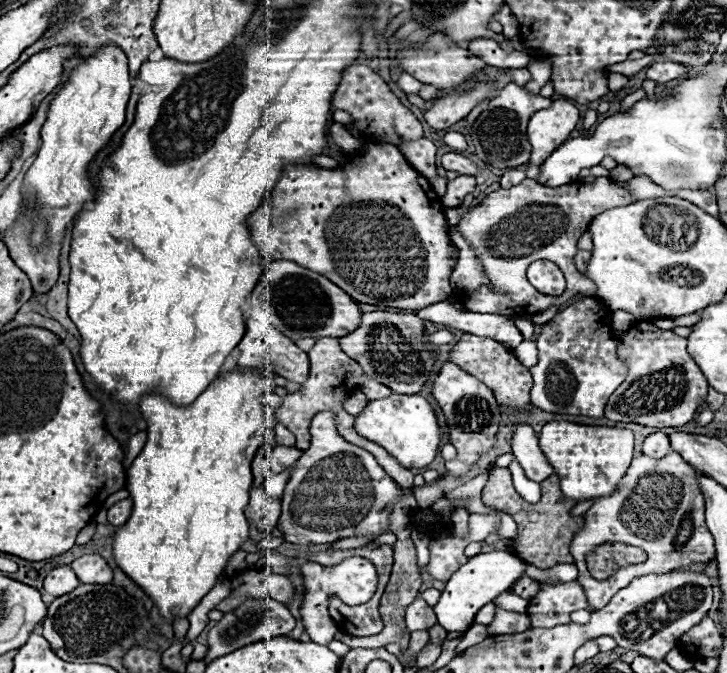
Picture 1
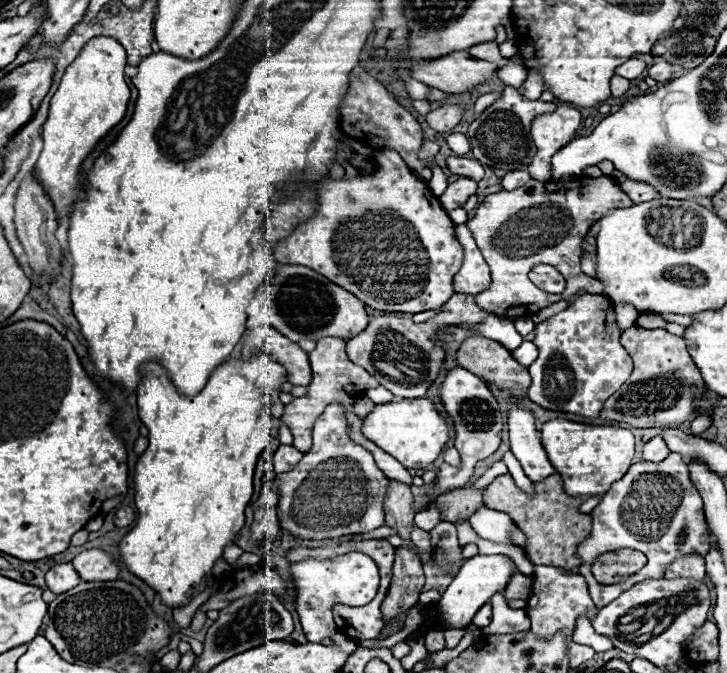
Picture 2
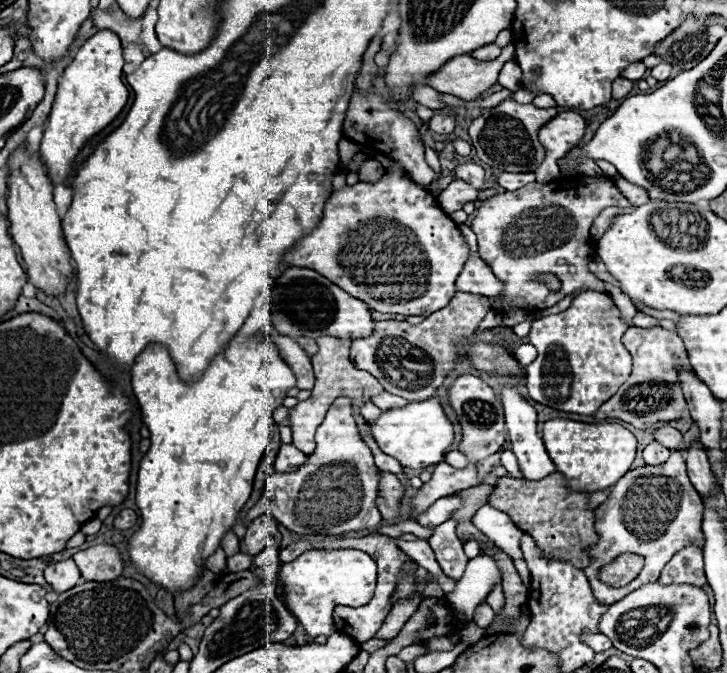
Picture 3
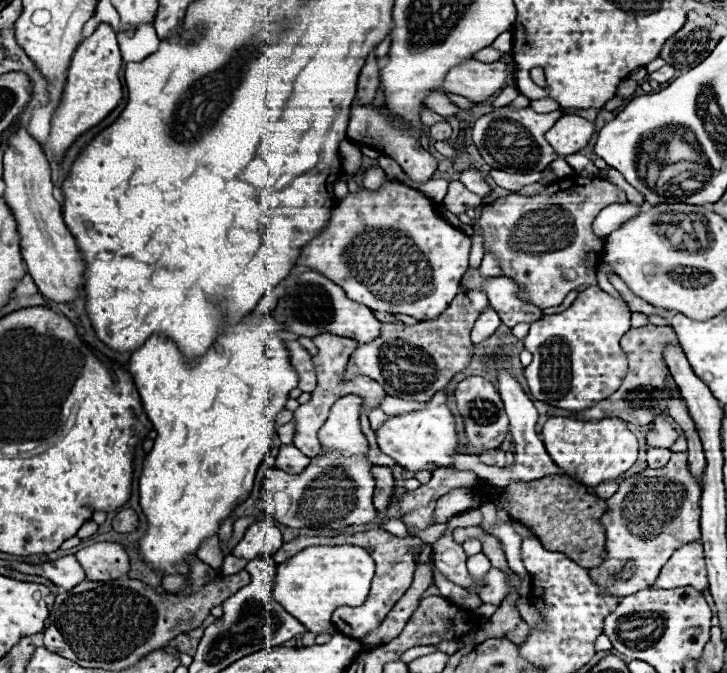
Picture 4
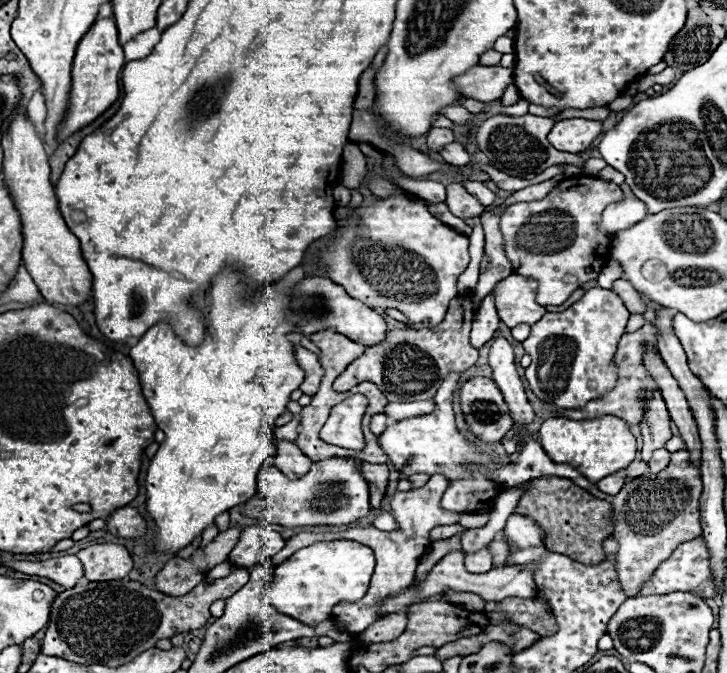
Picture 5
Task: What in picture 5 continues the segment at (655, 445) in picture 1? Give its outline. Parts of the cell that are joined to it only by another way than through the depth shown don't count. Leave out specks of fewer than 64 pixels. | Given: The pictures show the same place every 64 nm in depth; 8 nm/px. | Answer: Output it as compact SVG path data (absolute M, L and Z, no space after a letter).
M660 448L660 450L654 450L652 452L652 458L648 460L648 466L652 472L660 472L666 468L666 464L670 462L670 452L666 448Z

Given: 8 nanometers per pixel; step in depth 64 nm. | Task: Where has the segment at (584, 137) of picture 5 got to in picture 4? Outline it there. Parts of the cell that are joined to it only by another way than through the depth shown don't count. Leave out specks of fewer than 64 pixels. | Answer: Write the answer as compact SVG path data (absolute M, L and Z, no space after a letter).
M564 114L546 134L544 138L554 148L558 156L574 154L584 148L594 132L594 124L576 114Z

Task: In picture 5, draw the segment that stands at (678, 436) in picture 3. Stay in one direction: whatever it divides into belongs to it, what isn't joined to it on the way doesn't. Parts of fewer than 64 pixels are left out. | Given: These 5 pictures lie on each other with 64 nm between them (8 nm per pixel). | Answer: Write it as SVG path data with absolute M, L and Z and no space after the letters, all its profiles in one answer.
M650 396L650 400L646 400L646 420L640 426L644 436L642 460L648 462L650 452L666 446L666 442L672 438L670 418L662 396Z

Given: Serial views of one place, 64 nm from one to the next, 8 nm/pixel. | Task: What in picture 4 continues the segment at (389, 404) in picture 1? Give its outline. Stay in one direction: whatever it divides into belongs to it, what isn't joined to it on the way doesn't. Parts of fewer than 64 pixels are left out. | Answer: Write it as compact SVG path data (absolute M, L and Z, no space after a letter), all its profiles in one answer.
M442 390L436 392L434 398L428 400L422 410L388 416L388 420L376 430L376 440L380 450L392 456L406 470L418 472L436 470L440 466L452 468L452 454L458 452L458 436L454 430L454 418L446 406L446 394Z

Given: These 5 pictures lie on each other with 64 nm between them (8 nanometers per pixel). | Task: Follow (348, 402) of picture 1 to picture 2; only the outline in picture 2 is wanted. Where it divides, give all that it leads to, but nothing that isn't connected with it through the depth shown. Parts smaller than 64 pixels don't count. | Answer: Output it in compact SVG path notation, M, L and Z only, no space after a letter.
M360 396L353 404L353 412L360 418L365 418L374 407L374 403L366 396Z

